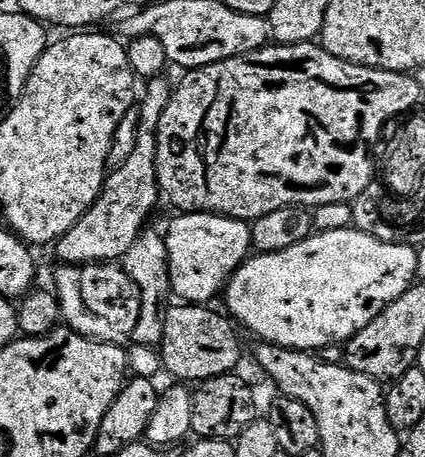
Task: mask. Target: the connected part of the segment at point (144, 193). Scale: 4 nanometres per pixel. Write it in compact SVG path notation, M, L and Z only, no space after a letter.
M161 77L158 79L149 79L147 80L146 86L148 87L144 91L144 100L139 100L138 103L138 110L139 110L139 123L137 125L137 139L136 144L134 145L134 151L130 154L130 157L126 158L126 161L120 167L115 168L105 178L104 180L104 188L100 191L99 197L94 201L94 205L92 208L87 211L84 216L78 222L75 223L72 228L66 234L64 234L60 239L56 240L54 244L54 250L56 250L56 255L58 257L57 260L61 264L99 264L101 261L120 261L123 260L124 254L129 251L132 247L132 244L136 242L137 239L140 238L140 232L145 230L146 224L144 223L148 219L148 214L151 213L152 210L156 207L156 202L161 202L162 199L162 192L160 190L160 182L156 180L156 134L158 133L158 129L160 128L160 122L162 121L162 113L166 113L166 105L170 105L170 97L172 96L174 87L173 84L170 82L167 83L167 78Z

